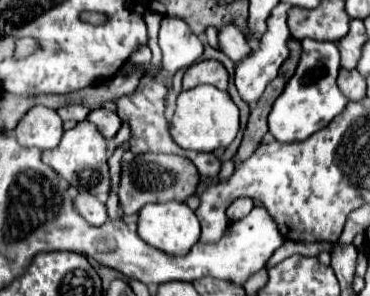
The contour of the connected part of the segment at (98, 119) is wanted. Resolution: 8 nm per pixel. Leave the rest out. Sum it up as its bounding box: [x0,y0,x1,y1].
[87,108,121,138]

